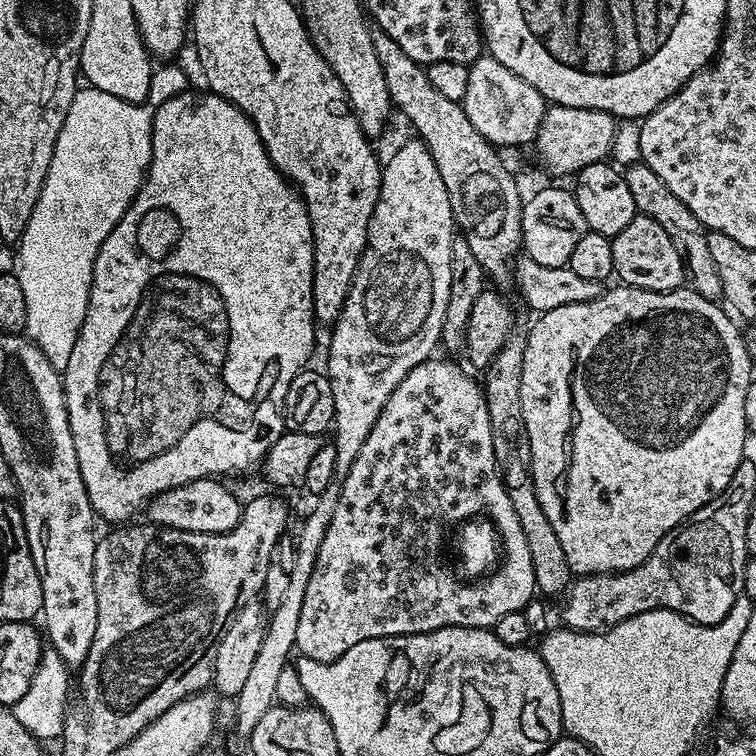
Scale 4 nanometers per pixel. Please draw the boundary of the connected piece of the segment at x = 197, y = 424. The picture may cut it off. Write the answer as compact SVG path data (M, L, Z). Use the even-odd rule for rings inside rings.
M189 90L155 105L152 114L152 161L132 205L126 214L122 214L118 226L110 230L98 250L86 318L82 322L78 342L74 342L74 354L70 354L70 362L62 373L74 450L78 454L78 466L88 488L92 511L101 521L109 520L112 526L131 521L131 516L139 508L141 511L152 497L161 492L195 480L224 478L227 472L248 472L252 464L259 465L270 446L274 446L274 442L278 442L280 435L286 431L286 390L290 390L290 382L294 382L297 374L305 371L307 364L304 363L311 358L312 347L316 344L318 321L312 293L314 246L308 208L300 193L272 164L250 118L226 98L207 95L200 100L195 90Z

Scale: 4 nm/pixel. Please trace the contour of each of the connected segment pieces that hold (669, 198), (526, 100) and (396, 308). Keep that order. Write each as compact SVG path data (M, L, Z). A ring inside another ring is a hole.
M642 162L631 165L624 172L624 181L626 186L630 186L630 195L634 198L637 213L654 218L654 222L658 222L658 226L662 226L662 230L666 230L666 234L670 234L670 242L674 242L674 250L678 250L678 254L682 258L692 291L702 294L702 298L707 300L719 301L723 297L724 291L722 282L718 278L718 266L714 266L714 258L710 254L708 232L704 224L698 222L698 218L694 218L694 214L690 214L686 202L680 201L672 193L670 186L666 186L666 182L662 182L662 178L658 178L658 174L654 174L654 170L650 170L650 166L646 166Z
M482 54L468 69L470 86L466 86L466 98L462 101L466 118L470 118L474 130L482 134L497 149L512 148L515 144L531 145L535 141L546 111L546 101L530 82L518 78L514 70L506 70L502 62Z
M411 138L383 165L380 174L380 197L368 227L368 241L356 267L352 285L340 317L331 325L332 341L328 344L326 375L334 390L332 428L336 437L330 443L336 448L336 480L344 481L354 458L358 458L382 406L394 394L398 382L416 366L433 355L440 344L446 302L450 302L450 246L454 235L454 217L446 182L434 166L430 150L419 138Z

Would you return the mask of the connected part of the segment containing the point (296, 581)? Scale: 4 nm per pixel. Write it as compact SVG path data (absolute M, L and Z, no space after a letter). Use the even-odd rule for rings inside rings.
M334 482L326 486L326 490L315 497L316 505L312 508L312 513L304 520L304 529L300 532L300 538L296 542L296 561L292 564L292 573L288 576L288 585L284 588L284 593L280 596L280 601L276 604L276 609L271 609L268 616L268 629L262 638L262 646L258 649L258 658L254 658L254 667L250 670L250 675L246 678L246 683L242 690L234 698L236 704L236 732L244 738L251 737L254 726L262 719L262 714L270 710L276 704L276 691L278 690L278 677L282 674L284 667L289 665L288 655L293 655L296 646L296 635L298 634L298 617L302 615L302 598L306 598L306 586L310 582L310 574L316 565L318 550L322 548L322 538L326 536L326 530L330 526L330 518L334 518L334 506L340 497L340 484Z

